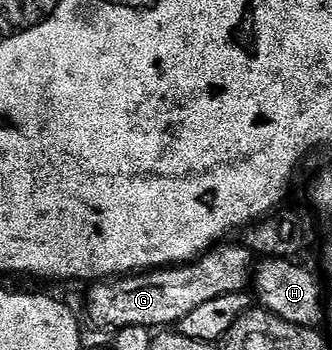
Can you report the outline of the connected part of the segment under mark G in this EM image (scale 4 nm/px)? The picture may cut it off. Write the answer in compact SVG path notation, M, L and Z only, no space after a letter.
M218 243L208 253L201 254L195 261L172 267L151 269L143 273L131 273L116 279L106 279L88 286L87 290L87 317L98 330L116 331L123 327L147 327L153 329L157 325L161 327L176 326L183 315L191 315L202 303L211 299L219 299L219 295L235 295L244 293L250 288L255 272L255 255L243 243L229 245L230 243Z

